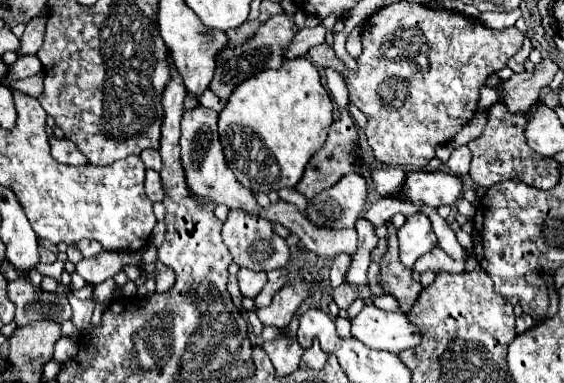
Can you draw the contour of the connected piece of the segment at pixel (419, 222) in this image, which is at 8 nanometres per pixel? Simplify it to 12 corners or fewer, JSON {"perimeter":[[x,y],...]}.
{"perimeter":[[425,214],[399,228],[399,258],[407,268],[433,250],[437,238]]}

